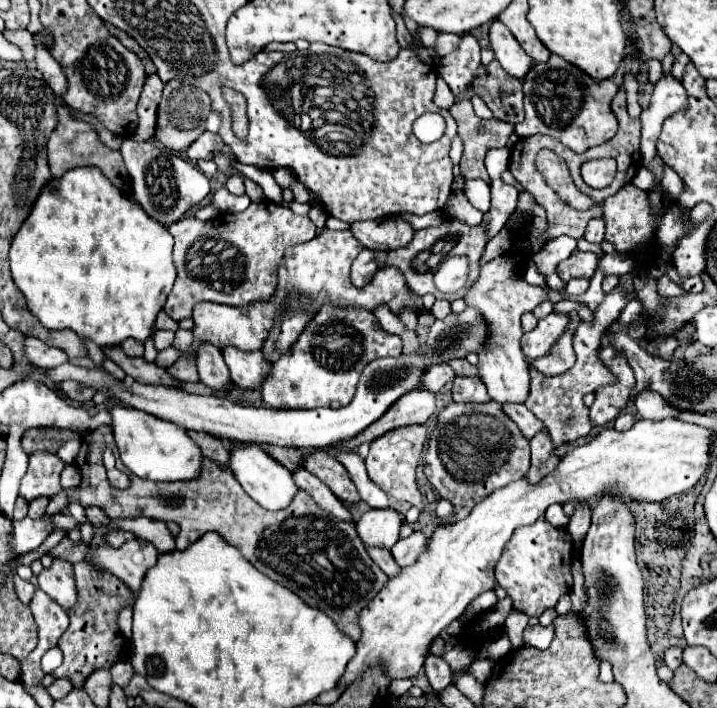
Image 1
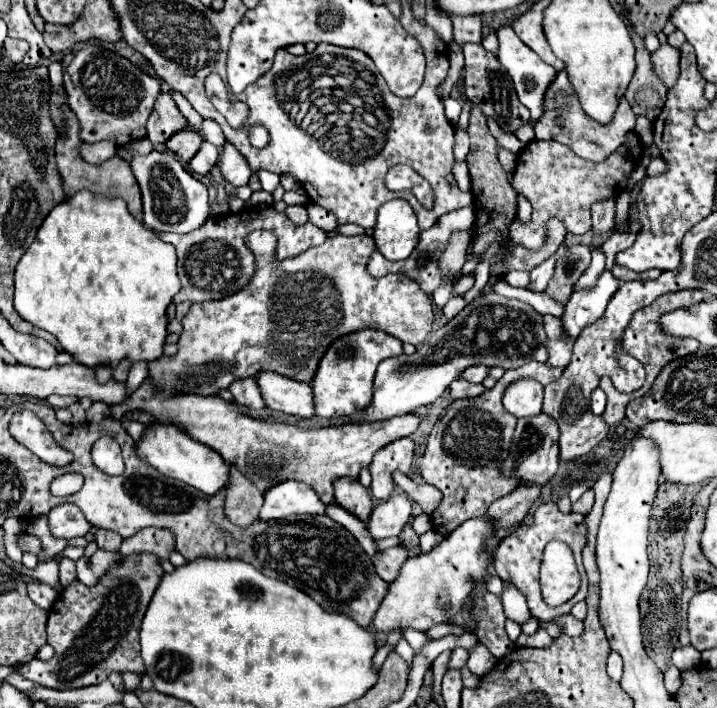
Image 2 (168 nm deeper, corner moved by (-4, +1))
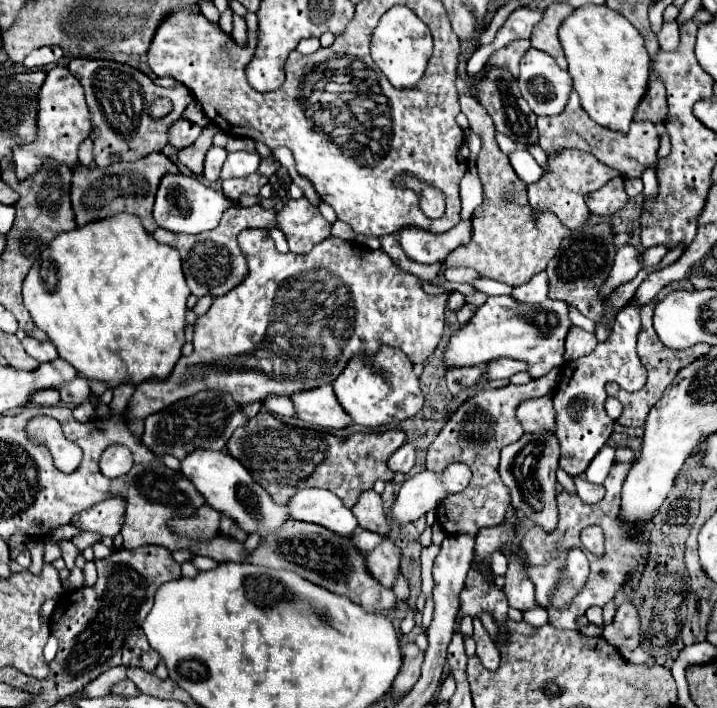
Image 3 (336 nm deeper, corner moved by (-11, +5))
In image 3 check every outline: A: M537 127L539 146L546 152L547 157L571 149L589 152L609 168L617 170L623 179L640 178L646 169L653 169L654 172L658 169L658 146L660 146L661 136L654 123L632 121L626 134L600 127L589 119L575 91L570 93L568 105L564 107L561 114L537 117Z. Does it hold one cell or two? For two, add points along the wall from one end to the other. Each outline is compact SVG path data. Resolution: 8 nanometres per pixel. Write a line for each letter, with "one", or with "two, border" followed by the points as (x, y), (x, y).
A: one

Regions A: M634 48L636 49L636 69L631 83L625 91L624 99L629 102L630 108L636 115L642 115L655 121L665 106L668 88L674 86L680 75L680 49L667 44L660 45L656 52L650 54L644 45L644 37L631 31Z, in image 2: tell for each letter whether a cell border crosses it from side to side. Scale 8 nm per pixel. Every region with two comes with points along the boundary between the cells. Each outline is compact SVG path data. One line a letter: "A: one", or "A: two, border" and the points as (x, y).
A: two, border (650, 54), (652, 71), (667, 88)

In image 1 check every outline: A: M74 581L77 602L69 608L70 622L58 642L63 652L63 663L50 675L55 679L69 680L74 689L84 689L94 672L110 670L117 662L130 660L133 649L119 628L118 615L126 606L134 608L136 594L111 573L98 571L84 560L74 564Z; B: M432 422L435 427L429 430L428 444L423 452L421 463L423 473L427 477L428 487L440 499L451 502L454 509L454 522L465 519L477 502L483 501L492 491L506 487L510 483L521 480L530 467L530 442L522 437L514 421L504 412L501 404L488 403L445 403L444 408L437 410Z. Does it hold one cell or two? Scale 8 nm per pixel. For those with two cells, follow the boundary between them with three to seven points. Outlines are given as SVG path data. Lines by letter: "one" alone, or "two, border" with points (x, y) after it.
A: one
B: one

